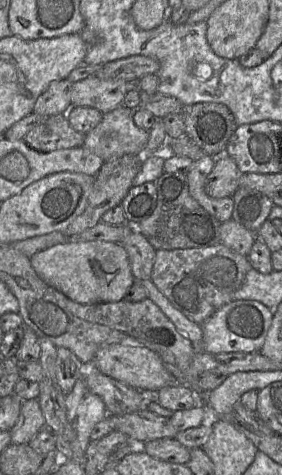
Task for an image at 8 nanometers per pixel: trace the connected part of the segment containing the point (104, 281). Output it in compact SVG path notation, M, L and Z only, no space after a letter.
M105 241L65 243L37 252L29 260L40 279L80 304L119 302L124 299L135 282L128 254L118 243Z

